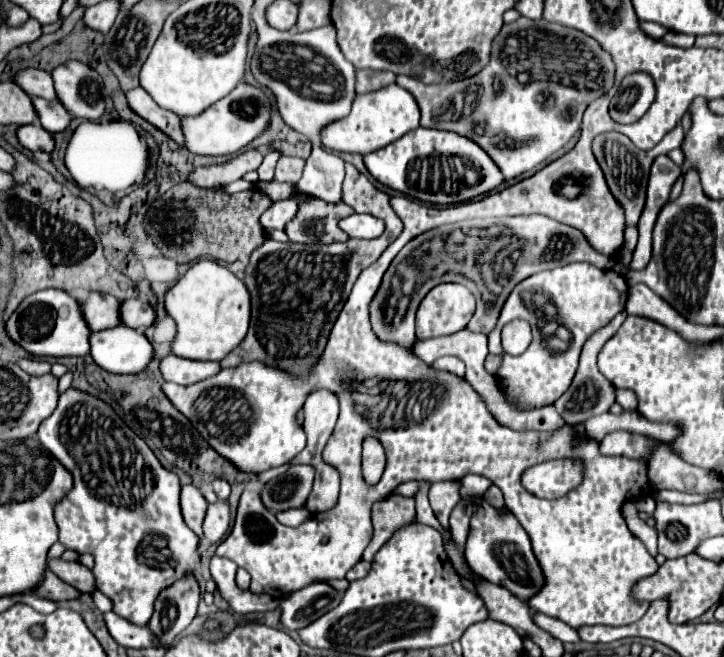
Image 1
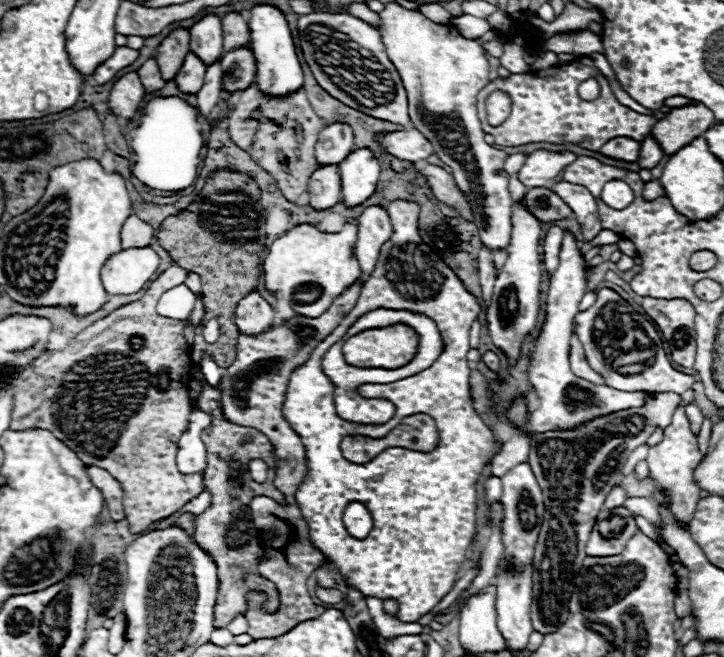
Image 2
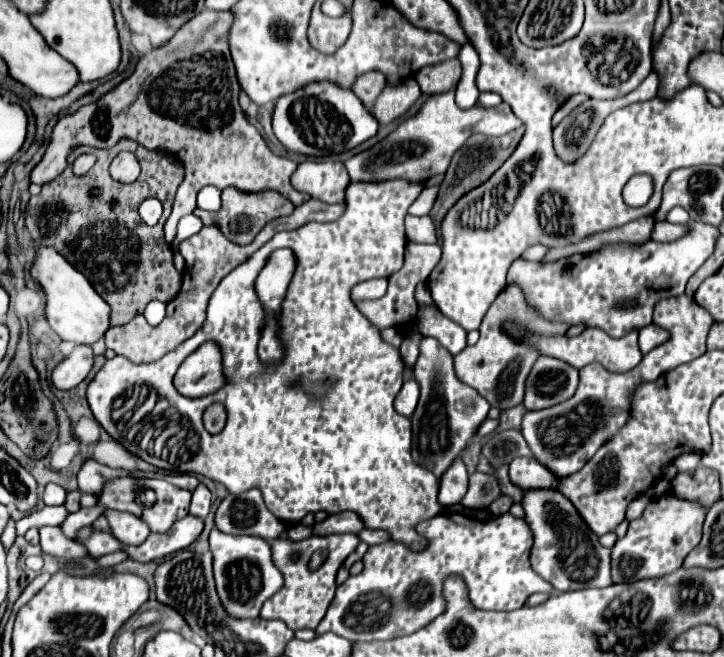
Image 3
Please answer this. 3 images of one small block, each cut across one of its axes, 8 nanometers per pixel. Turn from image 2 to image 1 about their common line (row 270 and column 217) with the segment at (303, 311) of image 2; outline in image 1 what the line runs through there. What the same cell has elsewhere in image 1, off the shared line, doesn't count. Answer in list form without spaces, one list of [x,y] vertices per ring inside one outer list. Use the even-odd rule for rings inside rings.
[[[212,260],[194,262],[164,294],[164,308],[176,322],[172,354],[188,360],[222,360],[244,340],[250,322],[250,296],[244,282]]]

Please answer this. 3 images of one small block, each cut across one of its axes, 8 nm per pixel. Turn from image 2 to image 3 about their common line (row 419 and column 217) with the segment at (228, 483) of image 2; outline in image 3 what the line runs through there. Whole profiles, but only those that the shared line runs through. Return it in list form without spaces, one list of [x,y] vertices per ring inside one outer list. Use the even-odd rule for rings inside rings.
[[[230,186],[230,188],[222,190],[222,208],[218,212],[204,212],[204,210],[196,208],[194,214],[200,216],[204,224],[216,224],[228,240],[244,246],[244,244],[250,244],[256,238],[256,234],[264,228],[266,222],[270,222],[274,218],[280,218],[280,216],[290,216],[294,212],[294,208],[296,206],[288,198],[280,196],[276,190],[240,192],[238,188]]]

